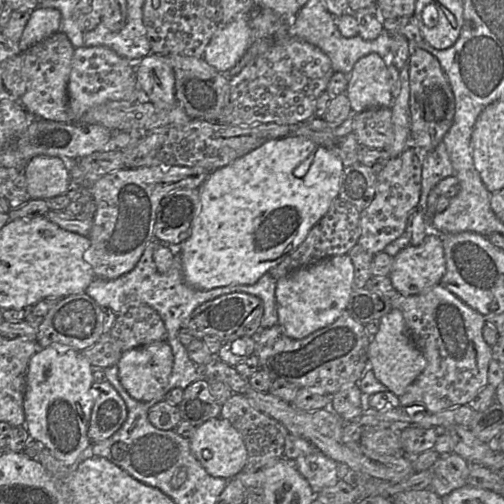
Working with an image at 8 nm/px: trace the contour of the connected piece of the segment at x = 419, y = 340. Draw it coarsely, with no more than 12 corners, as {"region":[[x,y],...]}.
{"region":[[441,283],[397,294],[427,359],[399,398],[439,412],[488,384],[485,318]]}

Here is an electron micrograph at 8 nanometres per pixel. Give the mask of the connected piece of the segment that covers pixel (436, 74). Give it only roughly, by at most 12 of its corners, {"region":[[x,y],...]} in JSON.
{"region":[[413,48],[410,143],[432,151],[450,129],[455,98],[441,65]]}

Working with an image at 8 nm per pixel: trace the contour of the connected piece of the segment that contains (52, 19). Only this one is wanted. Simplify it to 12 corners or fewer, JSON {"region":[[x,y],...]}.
{"region":[[38,6],[17,44],[18,53],[60,29],[57,9]]}

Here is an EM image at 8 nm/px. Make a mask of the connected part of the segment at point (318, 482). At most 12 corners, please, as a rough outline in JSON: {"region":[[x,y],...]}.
{"region":[[322,451],[295,458],[314,493],[339,481],[338,462]]}

